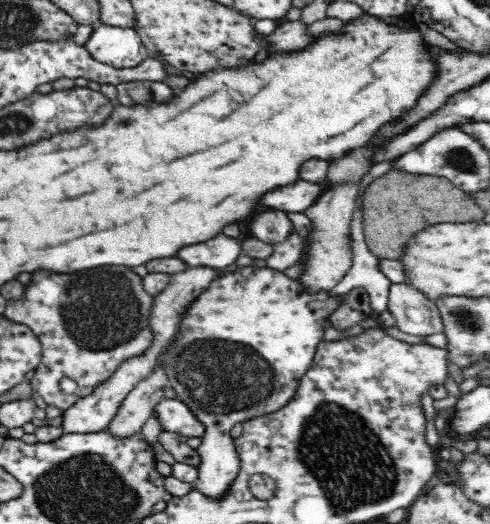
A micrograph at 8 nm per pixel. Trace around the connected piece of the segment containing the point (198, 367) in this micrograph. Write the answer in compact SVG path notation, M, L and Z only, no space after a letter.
M252 266L224 272L194 302L190 302L180 318L175 337L163 349L159 362L175 398L190 409L205 429L197 448L199 463L192 488L210 497L219 497L229 489L240 470L240 457L230 436L232 427L238 422L270 414L294 396L300 377L313 361L314 348L322 340L322 328L328 326L326 320L337 307L339 298L329 296L327 292L309 294L282 271L268 266Z

